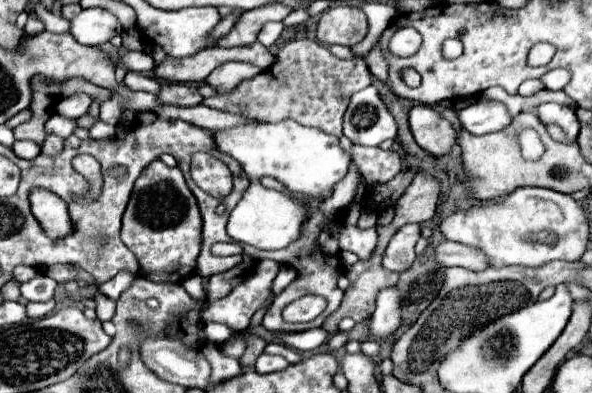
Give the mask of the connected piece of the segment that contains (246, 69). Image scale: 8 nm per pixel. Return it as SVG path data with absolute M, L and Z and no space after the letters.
M225 62L223 66L215 68L209 76L207 76L207 84L211 88L217 90L217 94L229 94L233 92L241 80L245 78L253 78L255 74L262 72L260 68L244 62Z

